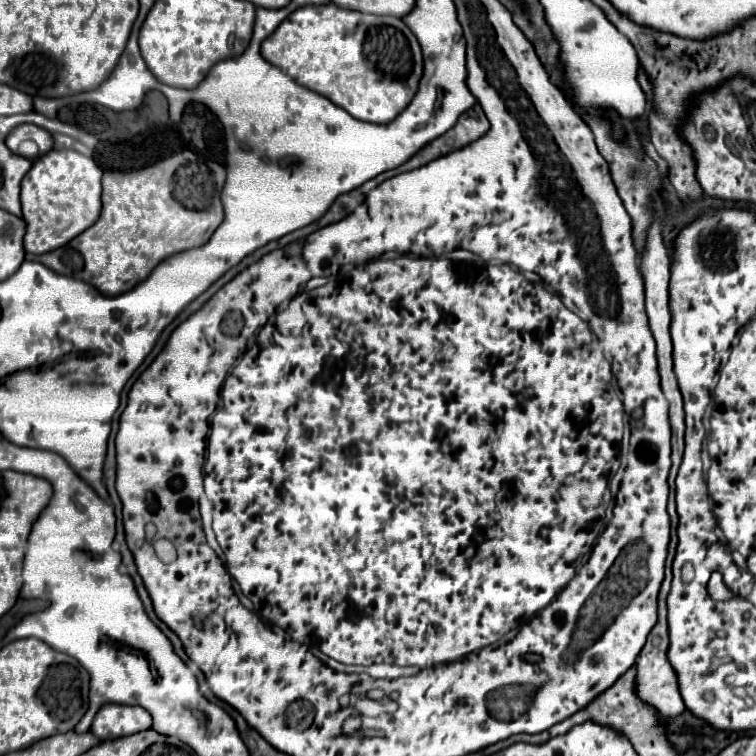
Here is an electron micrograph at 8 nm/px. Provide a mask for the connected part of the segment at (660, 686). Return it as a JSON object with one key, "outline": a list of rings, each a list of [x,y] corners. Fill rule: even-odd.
{"outline":[[[667,561],[665,579],[663,579],[663,585],[661,585],[661,591],[659,591],[659,621],[651,629],[651,635],[647,637],[647,643],[645,643],[645,647],[639,653],[639,659],[635,663],[635,667],[637,667],[635,693],[645,705],[655,707],[661,715],[677,717],[685,711],[685,705],[683,705],[683,699],[679,695],[679,687],[675,683],[675,671],[671,671],[671,665],[667,663],[667,605],[665,605],[665,599],[667,599],[669,587],[671,587],[671,563]]]}

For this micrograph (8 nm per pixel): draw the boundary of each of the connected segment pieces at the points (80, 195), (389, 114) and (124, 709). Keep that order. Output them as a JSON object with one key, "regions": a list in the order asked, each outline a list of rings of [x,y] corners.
{"regions":[[[[53,149],[47,155],[35,159],[31,171],[21,183],[21,205],[27,233],[23,245],[27,253],[41,255],[67,245],[73,237],[89,229],[102,208],[103,169],[93,156],[81,155],[69,149]]],[[[335,3],[297,9],[263,41],[261,55],[303,87],[369,123],[393,121],[411,103],[423,77],[421,47],[403,19],[347,11]]],[[[103,705],[91,725],[91,733],[99,741],[135,735],[147,729],[151,729],[151,715],[141,707],[129,705]]]]}

